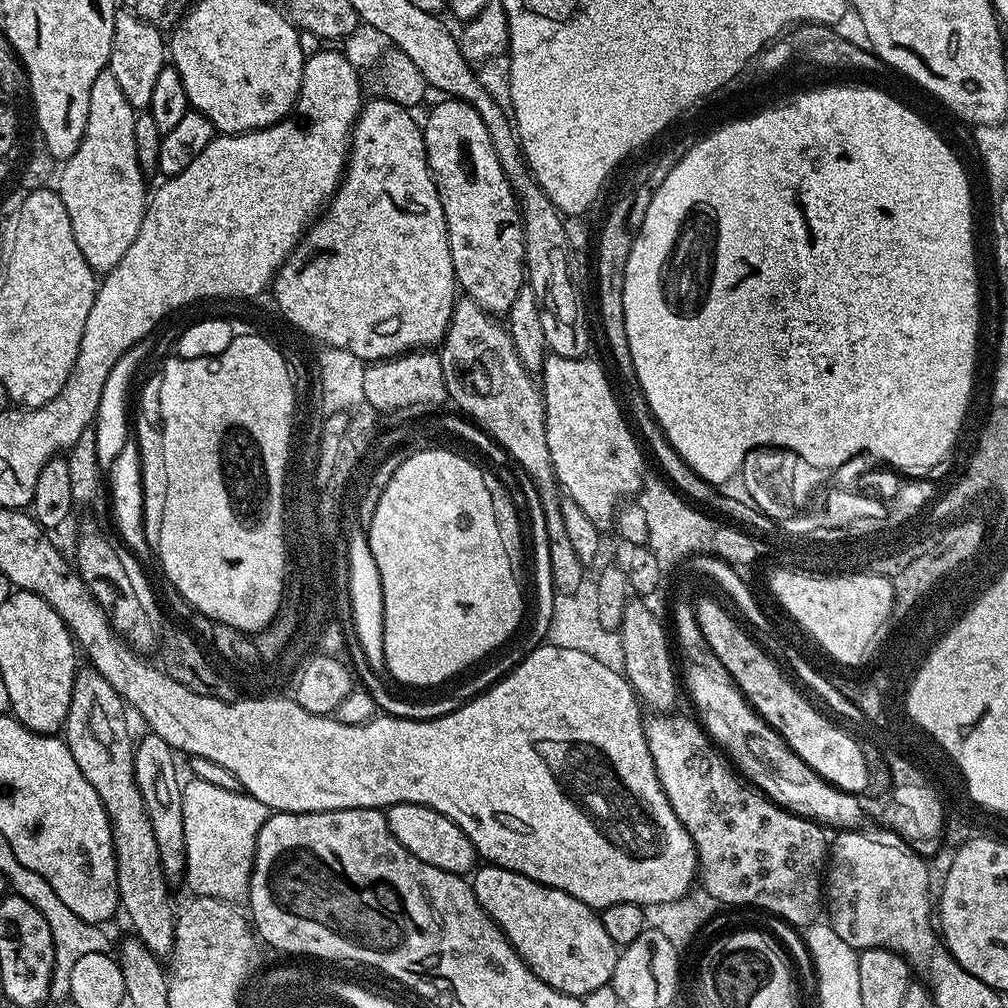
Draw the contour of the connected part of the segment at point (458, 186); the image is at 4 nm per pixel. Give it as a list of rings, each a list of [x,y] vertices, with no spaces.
[[[444,98],[441,101],[441,104],[433,106],[428,121],[425,119],[422,127],[428,165],[432,177],[436,179],[442,210],[446,214],[446,230],[456,271],[456,283],[463,295],[483,306],[485,312],[507,314],[510,306],[514,306],[514,298],[518,298],[518,290],[526,284],[524,222],[520,219],[516,195],[512,193],[506,174],[502,174],[498,154],[478,110],[474,110],[464,100]]]

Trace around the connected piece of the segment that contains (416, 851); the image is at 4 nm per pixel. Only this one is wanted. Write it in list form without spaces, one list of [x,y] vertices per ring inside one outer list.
[[[394,804],[387,809],[386,815],[394,838],[398,838],[398,842],[402,842],[402,846],[406,846],[414,858],[422,858],[422,862],[438,866],[438,870],[457,874],[471,873],[477,867],[478,853],[470,838],[466,838],[464,831],[454,821],[438,814],[438,810],[421,804]]]

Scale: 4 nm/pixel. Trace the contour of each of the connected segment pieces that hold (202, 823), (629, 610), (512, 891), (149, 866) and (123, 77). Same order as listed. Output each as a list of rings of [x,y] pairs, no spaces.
[[[197,778],[183,785],[184,871],[196,896],[240,902],[248,895],[258,830],[268,821],[270,809],[243,790],[224,790]]]
[[[629,599],[622,614],[620,629],[618,631],[621,638],[623,653],[625,655],[624,677],[628,679],[628,685],[636,691],[636,699],[641,705],[648,707],[653,713],[668,714],[673,711],[676,704],[676,674],[678,678],[678,668],[672,665],[672,652],[668,649],[670,644],[670,634],[664,630],[665,625],[656,620],[654,614],[644,605],[643,599]]]
[[[496,864],[477,867],[470,883],[478,902],[504,931],[504,937],[515,946],[516,953],[528,964],[528,969],[542,978],[542,982],[546,982],[554,990],[565,992],[567,996],[583,998],[590,990],[598,990],[598,986],[611,981],[616,969],[618,946],[612,941],[610,934],[606,934],[606,926],[602,926],[597,909],[586,906],[581,900],[562,890],[539,884],[536,880],[526,878],[514,870],[500,868]]]
[[[84,666],[77,671],[72,687],[72,701],[68,711],[68,719],[64,721],[62,739],[67,744],[70,754],[74,754],[74,762],[78,762],[78,770],[86,774],[86,782],[98,790],[98,798],[102,798],[102,806],[112,823],[112,841],[116,851],[116,885],[120,891],[120,908],[128,915],[130,923],[136,927],[135,935],[147,946],[157,958],[164,958],[171,953],[172,943],[176,937],[174,911],[168,901],[169,881],[164,875],[160,862],[160,847],[154,842],[154,830],[150,827],[150,814],[146,814],[146,802],[142,802],[142,794],[136,785],[134,774],[134,736],[128,733],[128,716],[124,700],[102,678],[102,674],[91,666]]]
[[[131,10],[117,11],[114,18],[114,38],[106,70],[114,74],[118,87],[121,88],[122,94],[126,94],[126,102],[130,102],[132,108],[146,110],[150,106],[150,97],[154,94],[158,74],[162,74],[165,67],[165,33]]]

